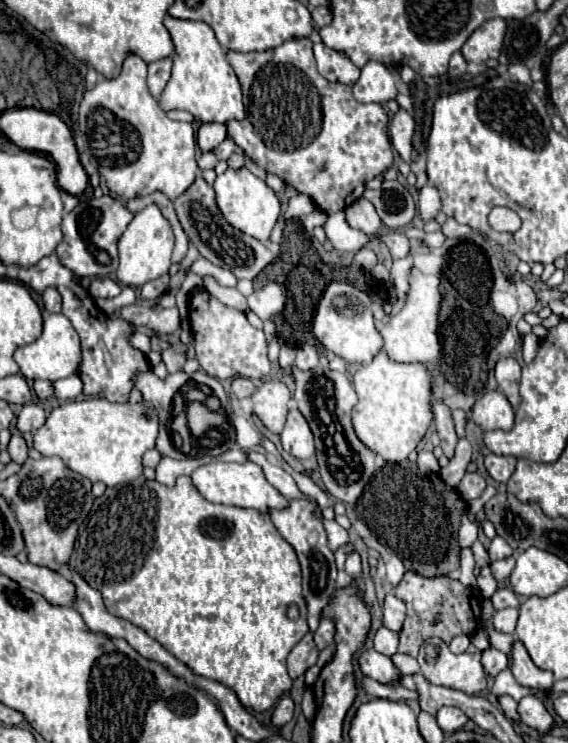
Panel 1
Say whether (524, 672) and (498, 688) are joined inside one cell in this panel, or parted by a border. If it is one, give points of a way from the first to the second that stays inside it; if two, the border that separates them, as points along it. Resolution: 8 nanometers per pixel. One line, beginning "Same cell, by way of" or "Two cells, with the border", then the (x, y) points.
Two cells, with the border (510, 666), (511, 671), (513, 672), (513, 675), (515, 676), (515, 679), (517, 680), (517, 683), (519, 683), (519, 685), (542, 692), (543, 698)

